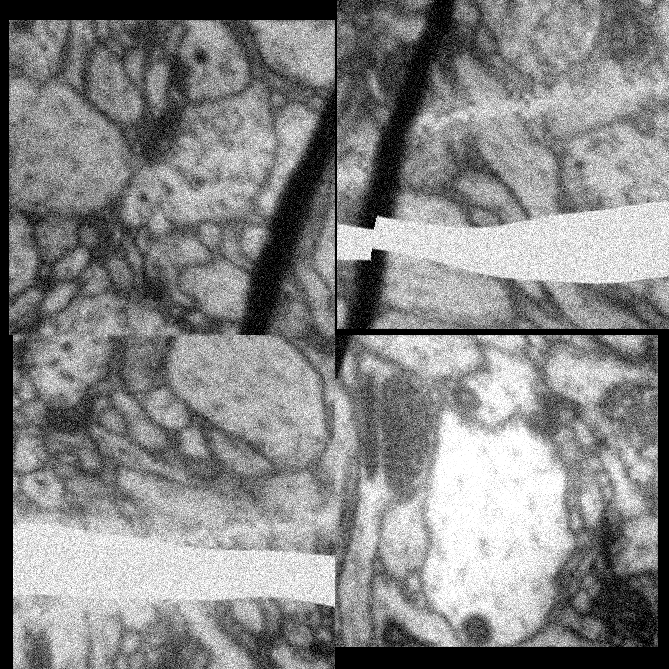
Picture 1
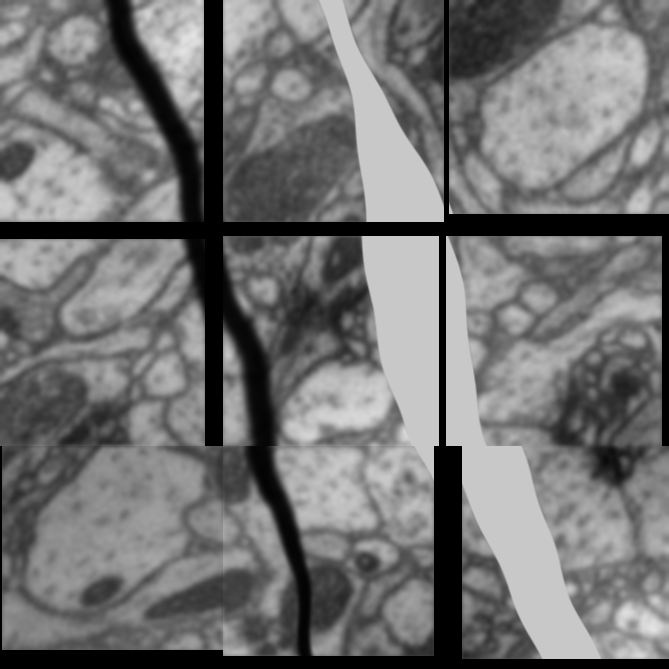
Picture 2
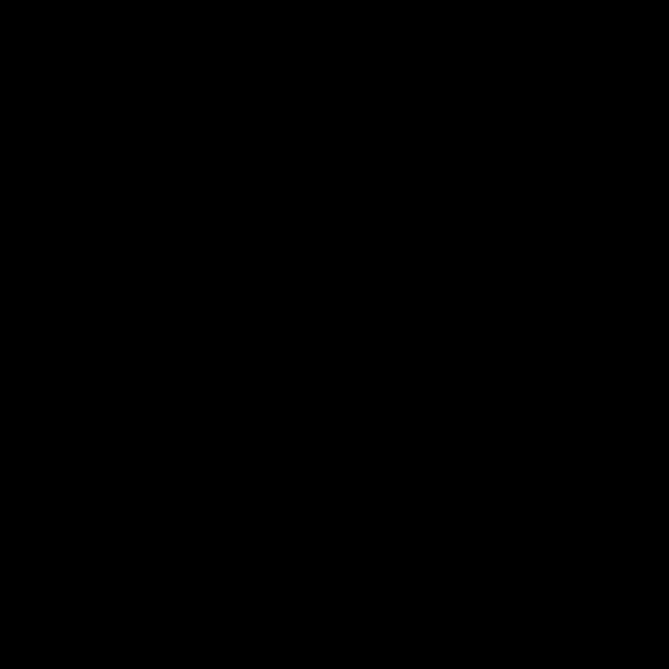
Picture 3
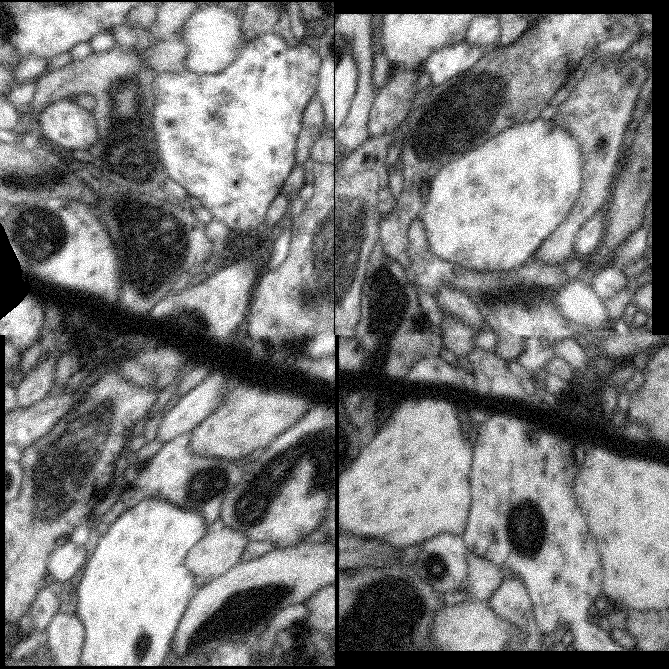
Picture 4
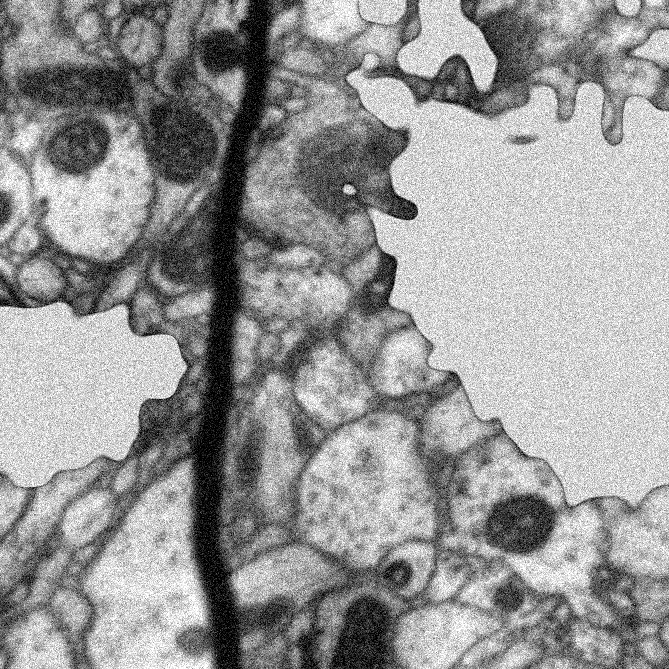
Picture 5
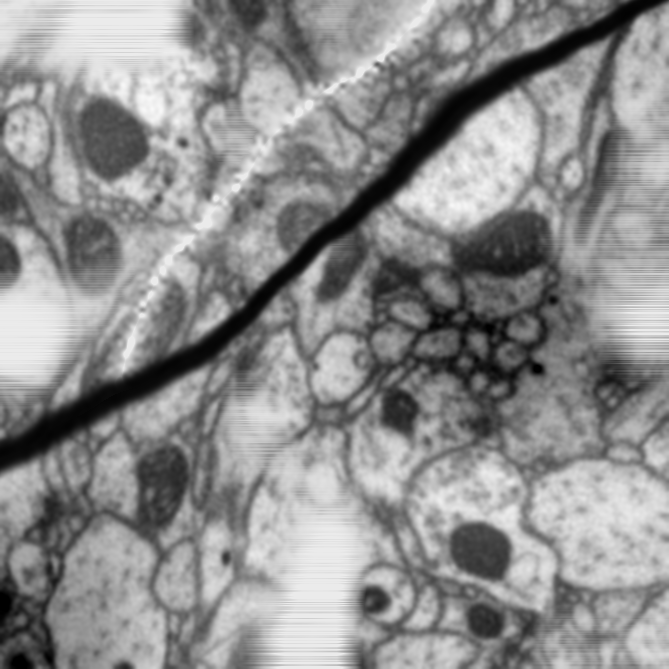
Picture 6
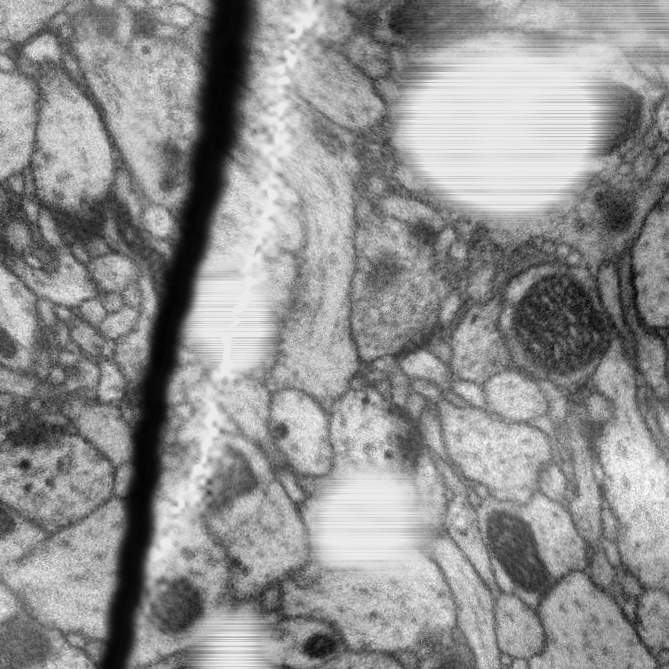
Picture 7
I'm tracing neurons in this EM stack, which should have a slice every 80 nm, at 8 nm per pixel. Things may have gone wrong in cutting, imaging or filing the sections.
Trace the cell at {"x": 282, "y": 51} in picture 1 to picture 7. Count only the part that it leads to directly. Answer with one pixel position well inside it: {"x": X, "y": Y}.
{"x": 300, "y": 426}

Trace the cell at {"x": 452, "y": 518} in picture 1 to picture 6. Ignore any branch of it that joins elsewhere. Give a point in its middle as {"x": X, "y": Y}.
{"x": 110, "y": 638}

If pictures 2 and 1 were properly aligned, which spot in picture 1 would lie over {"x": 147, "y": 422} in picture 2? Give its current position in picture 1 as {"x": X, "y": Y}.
{"x": 517, "y": 385}

